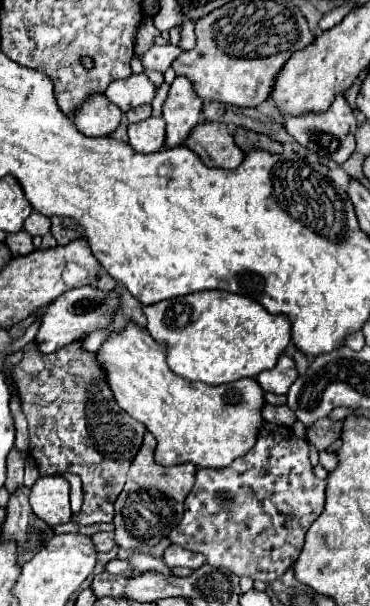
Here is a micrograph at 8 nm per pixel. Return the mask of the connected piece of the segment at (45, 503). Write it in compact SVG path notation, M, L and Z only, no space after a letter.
M45 476L33 484L29 494L33 512L49 526L65 524L71 520L69 508L69 482L63 476Z

